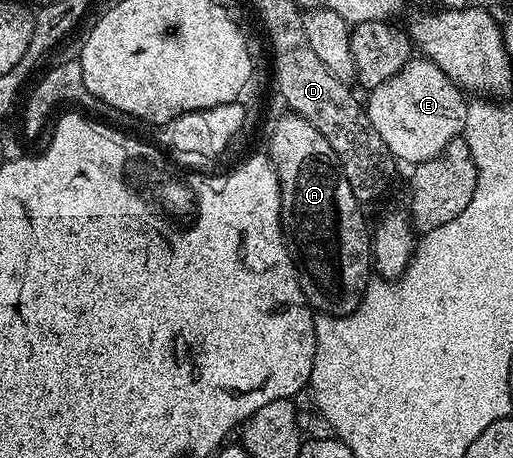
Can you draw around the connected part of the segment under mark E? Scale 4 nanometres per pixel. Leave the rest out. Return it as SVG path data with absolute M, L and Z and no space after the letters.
M420 55L414 56L402 69L379 87L368 90L369 101L364 102L365 113L371 119L371 127L379 131L379 139L387 143L398 162L409 161L410 166L423 163L427 159L437 157L457 137L465 132L467 119L467 97L453 80L440 69L434 61Z

